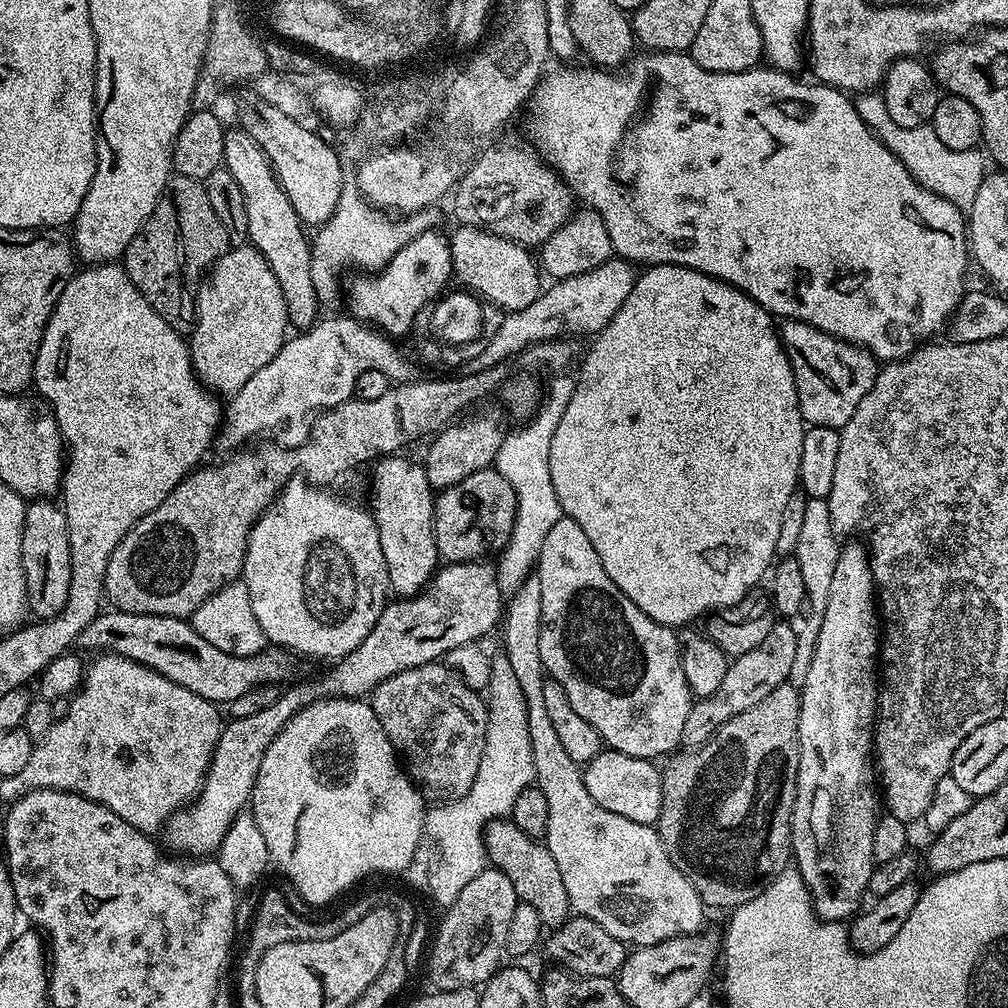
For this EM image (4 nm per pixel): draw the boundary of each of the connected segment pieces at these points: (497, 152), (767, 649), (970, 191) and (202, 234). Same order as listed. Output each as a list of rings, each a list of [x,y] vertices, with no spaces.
[[[508,144],[505,148],[488,148],[473,164],[469,163],[454,189],[451,200],[461,225],[484,228],[495,236],[513,240],[529,250],[544,245],[550,234],[561,228],[574,211],[574,197],[551,164],[531,147],[519,148],[516,144]]]
[[[788,622],[773,623],[771,630],[762,638],[759,646],[754,646],[750,654],[735,657],[726,670],[726,678],[722,678],[722,686],[714,690],[714,694],[697,699],[693,703],[690,714],[686,714],[686,727],[682,730],[681,745],[691,750],[705,744],[734,714],[742,714],[742,710],[750,710],[750,706],[758,706],[770,690],[780,688],[787,681],[790,666],[793,665],[795,648],[795,627]]]
[[[873,90],[859,93],[855,97],[854,103],[858,110],[858,118],[862,118],[862,122],[866,122],[866,126],[870,129],[873,136],[877,136],[887,146],[890,154],[894,154],[898,158],[898,162],[902,162],[902,166],[906,166],[906,170],[910,170],[912,177],[926,191],[932,192],[935,196],[941,196],[946,202],[950,202],[961,210],[967,210],[974,206],[974,198],[978,198],[978,186],[982,186],[986,175],[986,169],[984,169],[986,156],[983,151],[974,148],[970,150],[950,150],[950,146],[944,145],[938,139],[938,134],[934,134],[931,126],[926,124],[919,124],[913,128],[898,126],[898,122],[894,122],[890,118],[890,110],[886,110],[886,102],[879,91]]]
[[[172,174],[150,218],[141,226],[138,234],[134,234],[130,246],[126,246],[122,266],[130,282],[134,282],[152,309],[174,331],[188,334],[196,322],[198,283],[192,276],[200,271],[203,273],[206,266],[211,265],[216,257],[223,256],[228,247],[228,235],[226,230],[222,230],[222,222],[218,222],[218,214],[214,214],[214,206],[210,206],[203,183]]]

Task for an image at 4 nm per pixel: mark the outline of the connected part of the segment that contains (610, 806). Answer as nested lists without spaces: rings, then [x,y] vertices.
[[[602,750],[590,763],[583,765],[584,785],[598,806],[622,814],[622,818],[630,818],[630,822],[655,825],[662,810],[661,769],[656,766],[653,761],[634,758],[630,754]]]

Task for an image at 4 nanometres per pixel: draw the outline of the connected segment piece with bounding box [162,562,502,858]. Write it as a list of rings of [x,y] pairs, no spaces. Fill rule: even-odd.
[[[445,563],[428,581],[423,592],[385,604],[378,622],[374,622],[374,630],[362,638],[353,652],[339,657],[329,667],[333,667],[329,672],[301,684],[292,684],[288,689],[285,687],[278,702],[266,706],[266,710],[258,710],[258,714],[229,719],[229,724],[227,721],[220,729],[212,764],[204,775],[196,799],[164,825],[163,843],[168,843],[167,847],[173,853],[188,858],[211,857],[219,849],[222,838],[228,835],[234,818],[245,811],[252,799],[258,766],[262,766],[262,754],[266,754],[270,742],[278,738],[282,726],[286,726],[298,710],[319,700],[331,700],[333,696],[367,697],[379,684],[386,682],[386,678],[402,674],[414,666],[435,664],[458,646],[483,641],[483,636],[495,624],[497,627],[501,616],[502,593],[491,563]]]

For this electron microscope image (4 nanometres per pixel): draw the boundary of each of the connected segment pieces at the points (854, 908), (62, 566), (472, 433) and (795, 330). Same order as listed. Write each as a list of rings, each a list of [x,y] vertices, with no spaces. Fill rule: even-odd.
[[[850,542],[840,549],[838,562],[834,566],[833,579],[830,581],[829,601],[826,604],[826,614],[823,615],[822,626],[818,630],[817,645],[814,648],[814,658],[811,659],[810,670],[807,671],[806,682],[800,689],[800,765],[796,775],[796,797],[792,811],[792,860],[794,867],[806,882],[808,893],[812,896],[812,909],[822,920],[829,922],[844,922],[855,917],[865,903],[864,896],[868,892],[870,874],[874,867],[872,851],[874,850],[874,826],[878,819],[878,772],[874,767],[874,729],[876,726],[876,705],[878,703],[878,657],[882,643],[880,618],[876,603],[875,580],[872,576],[871,559],[867,549],[858,542]]]
[[[41,498],[31,501],[24,509],[24,529],[22,530],[22,566],[24,567],[24,595],[26,597],[26,608],[29,613],[33,612],[33,617],[40,620],[49,620],[52,616],[56,616],[62,610],[62,606],[66,606],[66,594],[70,594],[70,534],[66,526],[66,518],[64,517],[63,507],[59,503],[53,502],[48,498]]]
[[[480,412],[477,416],[472,415],[465,415],[459,422],[449,424],[431,437],[427,445],[428,453],[422,457],[422,463],[426,478],[434,490],[454,486],[470,478],[470,474],[495,465],[498,446],[502,446],[506,435],[505,429],[500,429],[500,416],[496,412]]]
[[[784,320],[779,325],[778,335],[792,367],[798,406],[805,425],[844,428],[846,422],[854,418],[858,402],[862,402],[862,398],[870,394],[870,386],[874,386],[878,371],[876,357],[865,348],[838,340],[801,320]]]

